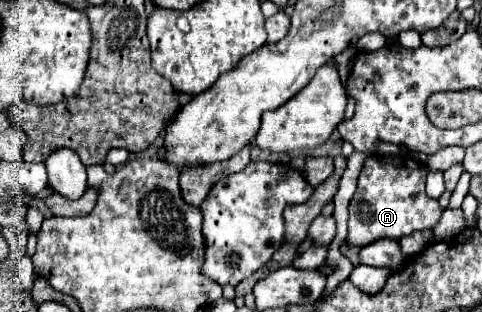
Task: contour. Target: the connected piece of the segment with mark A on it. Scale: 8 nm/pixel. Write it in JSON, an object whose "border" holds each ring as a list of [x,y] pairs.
{"border":[[[370,156],[364,162],[364,168],[360,172],[358,178],[358,188],[348,204],[350,210],[350,218],[348,218],[348,242],[352,246],[366,246],[368,242],[374,242],[378,238],[400,238],[406,234],[412,234],[416,230],[426,230],[426,228],[434,228],[442,216],[442,208],[438,204],[438,200],[432,200],[430,196],[426,196],[424,192],[424,180],[426,180],[428,168],[424,164],[418,164],[412,158],[406,156]]]}

